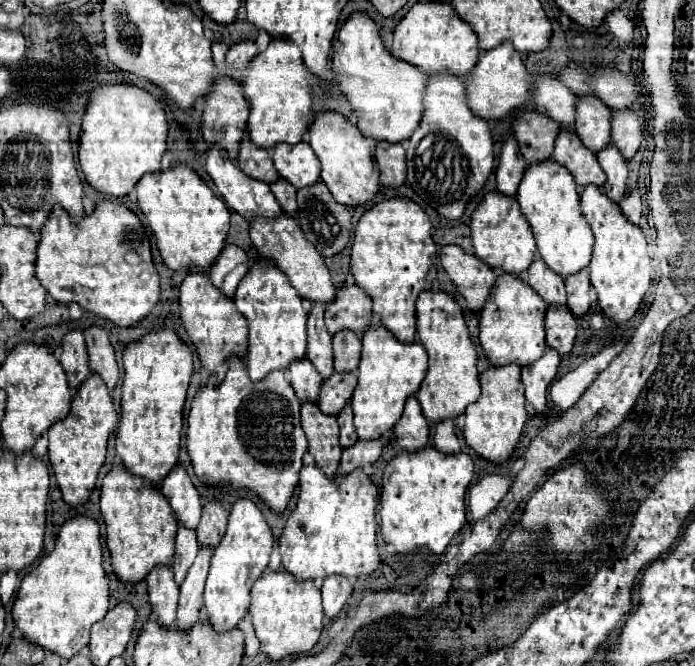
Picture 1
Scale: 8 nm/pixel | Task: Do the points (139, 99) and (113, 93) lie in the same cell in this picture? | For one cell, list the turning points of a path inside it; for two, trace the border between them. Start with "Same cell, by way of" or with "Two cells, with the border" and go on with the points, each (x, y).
Same cell, by way of (126, 98)

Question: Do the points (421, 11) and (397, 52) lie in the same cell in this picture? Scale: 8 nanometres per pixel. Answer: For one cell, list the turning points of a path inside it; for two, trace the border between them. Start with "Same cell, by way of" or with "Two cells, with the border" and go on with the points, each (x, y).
Same cell, by way of (402, 52)

